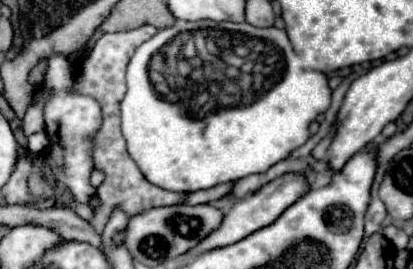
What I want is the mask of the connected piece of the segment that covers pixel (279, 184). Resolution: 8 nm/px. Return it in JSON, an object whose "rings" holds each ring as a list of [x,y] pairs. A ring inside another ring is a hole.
{"rings":[[[283,174],[281,178],[275,178],[273,182],[269,182],[269,186],[261,186],[261,190],[257,190],[257,194],[251,194],[249,198],[243,198],[241,202],[235,202],[225,212],[225,218],[223,218],[221,226],[213,234],[209,234],[193,252],[205,252],[205,250],[229,246],[229,244],[239,242],[245,236],[253,234],[255,230],[273,224],[293,202],[297,202],[297,198],[303,198],[309,190],[311,190],[311,186],[309,186],[309,180],[307,180],[305,174]]]}

